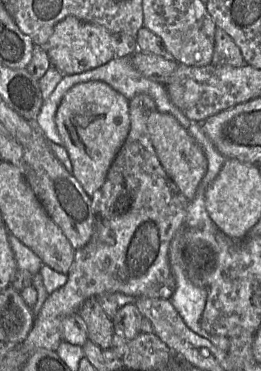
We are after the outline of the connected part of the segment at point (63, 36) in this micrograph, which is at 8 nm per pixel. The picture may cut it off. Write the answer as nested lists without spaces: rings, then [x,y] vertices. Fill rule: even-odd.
[[[67,16],[55,25],[46,50],[52,66],[64,75],[94,69],[116,57],[113,36],[105,27],[82,21],[74,16]]]

